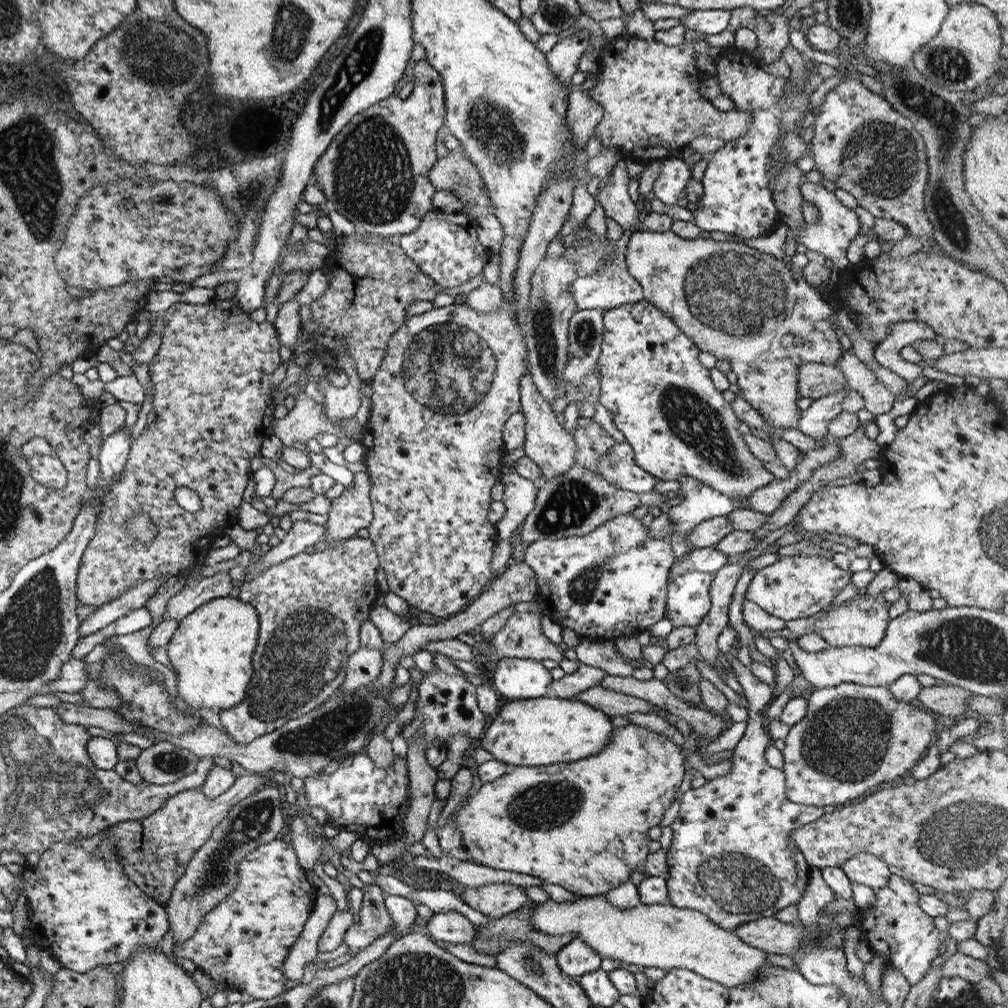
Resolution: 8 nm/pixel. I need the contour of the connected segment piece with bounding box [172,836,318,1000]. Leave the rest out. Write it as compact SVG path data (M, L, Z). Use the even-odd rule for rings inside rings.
M282 836L272 842L266 842L246 854L238 866L238 886L232 894L220 902L203 919L202 925L184 944L174 944L173 952L179 958L189 958L197 968L202 969L215 981L223 983L226 988L244 990L252 998L268 1000L276 998L288 990L288 977L282 973L282 964L290 954L294 942L300 938L310 911L318 893L310 885L306 873L300 866L297 854Z

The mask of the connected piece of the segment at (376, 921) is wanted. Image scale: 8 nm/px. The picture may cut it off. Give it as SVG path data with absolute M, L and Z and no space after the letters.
M372 883L364 886L364 902L359 911L360 922L353 924L344 934L344 941L349 951L358 954L366 949L374 939L392 931L394 922L385 905L385 893L380 887Z

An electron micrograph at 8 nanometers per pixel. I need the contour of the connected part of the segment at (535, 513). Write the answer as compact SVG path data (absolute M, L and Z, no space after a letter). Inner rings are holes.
M574 464L568 472L556 476L556 478L552 478L544 484L539 483L536 506L530 514L526 515L526 519L520 527L520 534L515 537L515 541L520 544L522 542L538 542L538 540L560 540L560 538L568 538L568 536L584 536L584 534L594 532L602 524L614 520L616 516L632 513L635 509L640 509L641 506L661 507L664 504L664 496L654 490L642 493L622 490L620 487L611 485L600 475L590 472L588 468L582 468L580 464Z

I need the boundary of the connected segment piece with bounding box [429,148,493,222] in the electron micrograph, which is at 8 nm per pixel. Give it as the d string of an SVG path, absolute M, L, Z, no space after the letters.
M450 151L448 156L438 156L433 170L429 173L435 190L452 190L464 205L464 216L479 222L493 215L491 199L483 186L479 173L468 161L464 151Z

